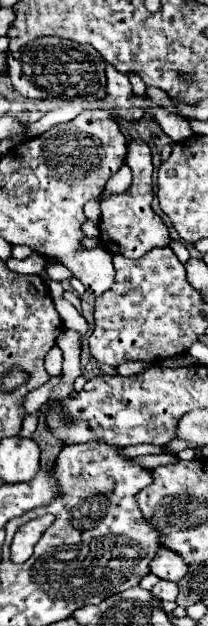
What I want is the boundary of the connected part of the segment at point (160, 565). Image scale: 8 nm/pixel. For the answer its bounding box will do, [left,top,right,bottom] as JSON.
[149,548,187,580]

